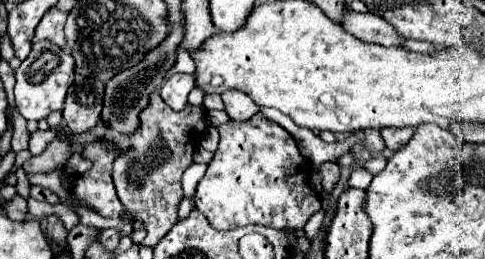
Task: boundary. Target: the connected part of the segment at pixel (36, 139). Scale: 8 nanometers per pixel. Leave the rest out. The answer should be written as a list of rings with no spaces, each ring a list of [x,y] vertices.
[[[49,128],[49,130],[37,130],[37,132],[33,132],[33,134],[31,134],[31,140],[29,140],[29,150],[31,150],[31,154],[43,152],[53,138],[55,138],[55,134],[53,134],[51,128]]]

